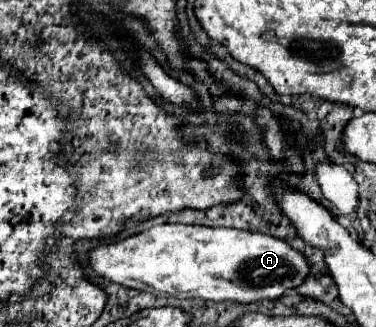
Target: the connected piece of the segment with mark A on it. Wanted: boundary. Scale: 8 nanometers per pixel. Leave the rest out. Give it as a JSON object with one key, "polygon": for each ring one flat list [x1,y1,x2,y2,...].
{"polygon":[[170,223,156,225,140,235,94,249,90,265,96,275,106,281,160,297,220,295,200,299,236,303,280,299,286,291,300,287,310,275,308,259,278,237,226,227]]}

